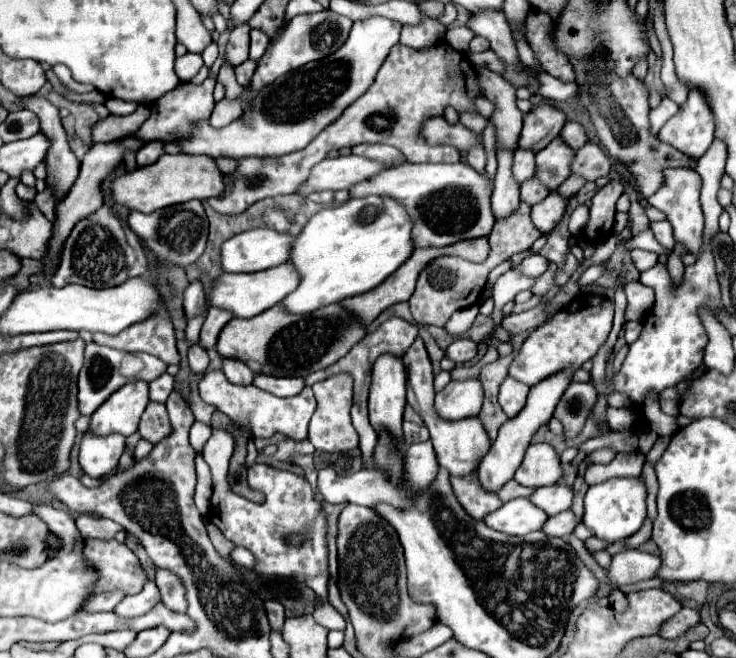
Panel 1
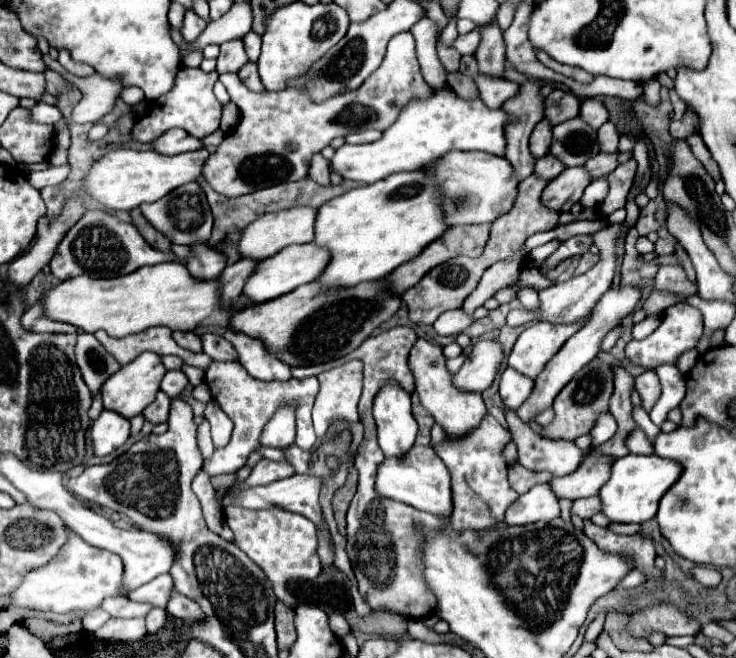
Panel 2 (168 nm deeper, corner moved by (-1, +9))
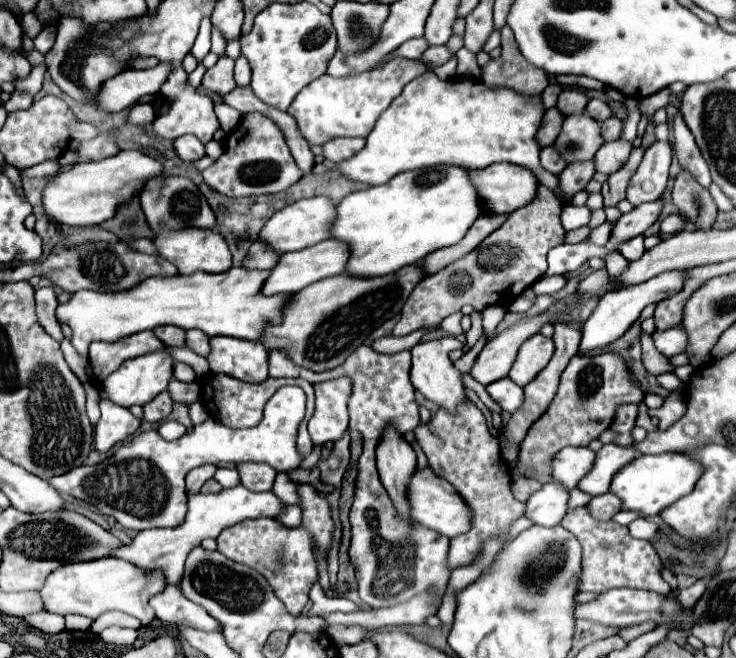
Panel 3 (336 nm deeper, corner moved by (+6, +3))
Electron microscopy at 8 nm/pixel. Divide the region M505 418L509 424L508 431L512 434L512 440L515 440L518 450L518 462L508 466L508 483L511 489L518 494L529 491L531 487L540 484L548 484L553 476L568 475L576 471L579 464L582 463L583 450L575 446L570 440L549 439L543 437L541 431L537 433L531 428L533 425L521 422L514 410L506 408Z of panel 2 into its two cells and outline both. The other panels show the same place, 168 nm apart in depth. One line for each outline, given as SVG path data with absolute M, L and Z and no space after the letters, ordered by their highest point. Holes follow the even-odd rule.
M506 408L505 418L509 424L508 431L512 434L512 440L515 440L518 450L518 463L522 467L529 471L535 472L548 472L554 476L568 475L576 471L579 464L582 463L583 450L575 446L576 444L570 440L564 439L549 439L543 437L541 431L537 430L537 433L531 428L533 425L521 422L514 410Z
M518 462L508 466L508 483L511 486L511 489L518 494L529 491L529 489L535 485L548 484L553 476L552 473L548 472L529 471L525 469L525 467L522 467Z

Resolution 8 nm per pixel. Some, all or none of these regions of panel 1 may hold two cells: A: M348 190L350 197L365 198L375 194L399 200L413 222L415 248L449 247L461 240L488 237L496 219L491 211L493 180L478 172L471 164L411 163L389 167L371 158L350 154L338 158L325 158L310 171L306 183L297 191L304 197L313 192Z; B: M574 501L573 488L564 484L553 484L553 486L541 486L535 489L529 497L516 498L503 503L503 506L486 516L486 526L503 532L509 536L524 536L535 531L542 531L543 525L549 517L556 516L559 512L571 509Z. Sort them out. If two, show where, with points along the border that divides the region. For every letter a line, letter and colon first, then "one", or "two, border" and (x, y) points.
A: two, border (389, 167), (385, 167), (369, 179), (356, 183), (348, 190)
B: two, border (529, 497), (532, 502), (549, 516)

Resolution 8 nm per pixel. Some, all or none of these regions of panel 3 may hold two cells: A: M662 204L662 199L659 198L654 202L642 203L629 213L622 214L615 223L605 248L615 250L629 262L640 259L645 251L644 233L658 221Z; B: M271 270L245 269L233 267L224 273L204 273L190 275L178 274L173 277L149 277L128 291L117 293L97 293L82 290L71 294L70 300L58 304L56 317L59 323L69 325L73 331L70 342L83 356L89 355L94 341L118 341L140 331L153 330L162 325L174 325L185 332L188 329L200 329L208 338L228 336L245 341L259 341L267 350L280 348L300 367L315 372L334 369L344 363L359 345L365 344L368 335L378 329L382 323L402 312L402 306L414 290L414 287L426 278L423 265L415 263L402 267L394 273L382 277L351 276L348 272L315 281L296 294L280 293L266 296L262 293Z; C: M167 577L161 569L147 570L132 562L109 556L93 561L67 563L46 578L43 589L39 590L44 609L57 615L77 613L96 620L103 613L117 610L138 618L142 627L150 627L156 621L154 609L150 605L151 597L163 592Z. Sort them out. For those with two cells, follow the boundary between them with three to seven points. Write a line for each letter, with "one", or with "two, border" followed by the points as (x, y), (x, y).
A: two, border (643, 234), (628, 237), (616, 247), (616, 250)
B: two, border (293, 294), (284, 307), (281, 322), (276, 325), (269, 325), (263, 331), (261, 339)
C: one

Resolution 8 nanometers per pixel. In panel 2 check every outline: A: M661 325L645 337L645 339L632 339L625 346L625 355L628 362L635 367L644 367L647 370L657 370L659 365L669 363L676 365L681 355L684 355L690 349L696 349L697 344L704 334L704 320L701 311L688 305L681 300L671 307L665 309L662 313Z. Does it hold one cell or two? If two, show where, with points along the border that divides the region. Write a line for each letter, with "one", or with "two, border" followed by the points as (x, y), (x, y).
A: one

